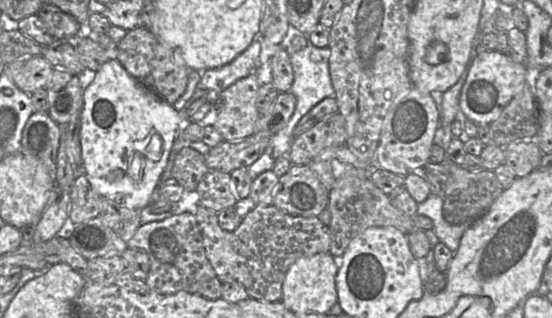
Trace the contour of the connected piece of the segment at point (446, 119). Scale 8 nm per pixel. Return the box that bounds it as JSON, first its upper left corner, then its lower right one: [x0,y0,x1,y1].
[431,31,487,126]

